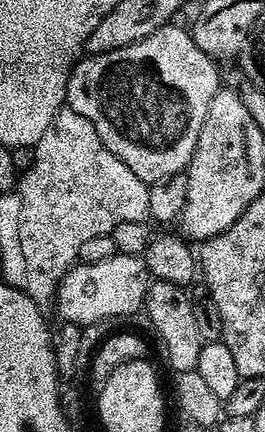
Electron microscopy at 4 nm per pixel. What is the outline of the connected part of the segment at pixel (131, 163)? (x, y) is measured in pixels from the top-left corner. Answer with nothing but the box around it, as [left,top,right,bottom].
[66,25,221,184]

